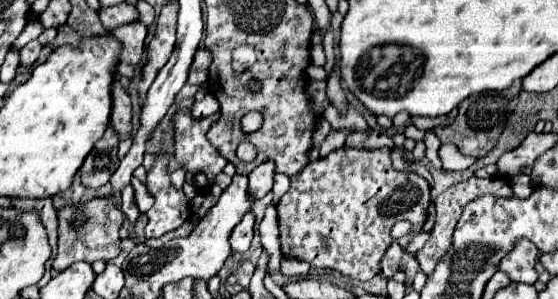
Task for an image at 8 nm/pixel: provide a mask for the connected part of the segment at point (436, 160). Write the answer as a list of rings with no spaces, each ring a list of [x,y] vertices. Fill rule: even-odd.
[[[428,131],[428,133],[426,133],[424,143],[426,143],[426,159],[430,161],[430,165],[432,165],[434,169],[438,169],[438,171],[444,171],[444,169],[442,169],[442,161],[440,161],[440,157],[438,157],[440,141],[438,141],[438,137],[434,135],[434,131]]]

